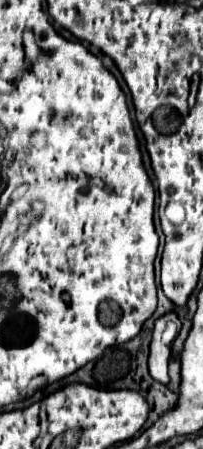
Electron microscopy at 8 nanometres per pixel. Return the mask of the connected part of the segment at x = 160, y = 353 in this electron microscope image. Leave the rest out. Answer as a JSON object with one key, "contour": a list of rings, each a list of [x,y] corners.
{"contour":[[[167,313],[163,317],[159,317],[155,321],[155,327],[153,327],[153,339],[151,339],[151,353],[149,353],[149,373],[153,379],[161,381],[161,383],[167,383],[167,363],[169,363],[169,345],[163,343],[161,339],[161,333],[165,329],[165,323],[169,319],[175,319],[175,313]]]}

